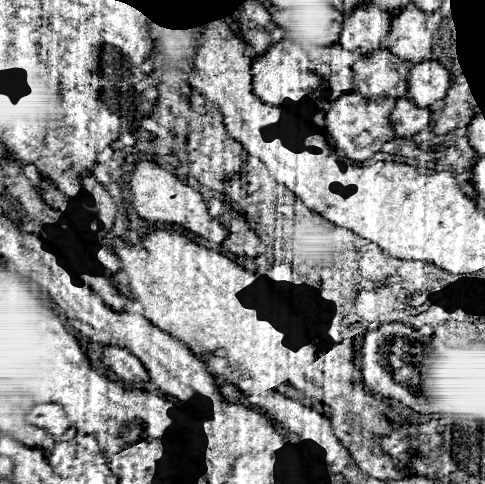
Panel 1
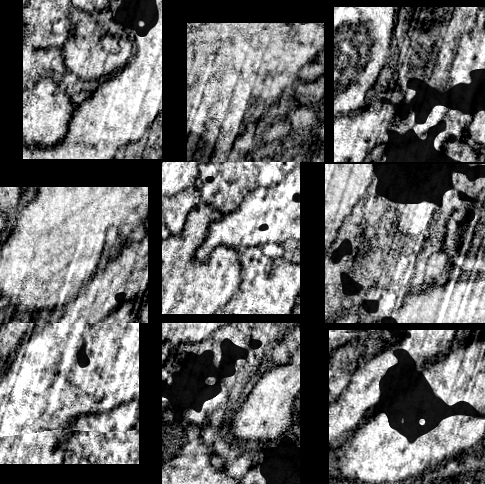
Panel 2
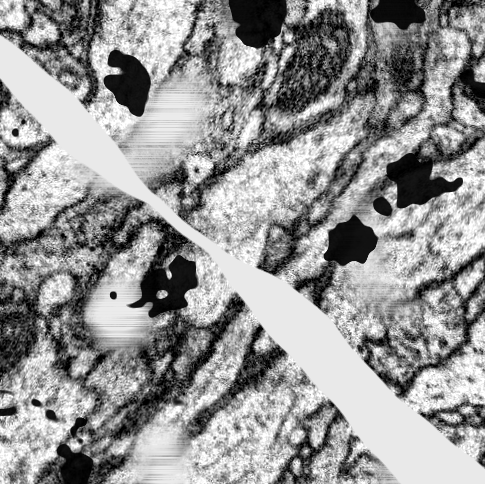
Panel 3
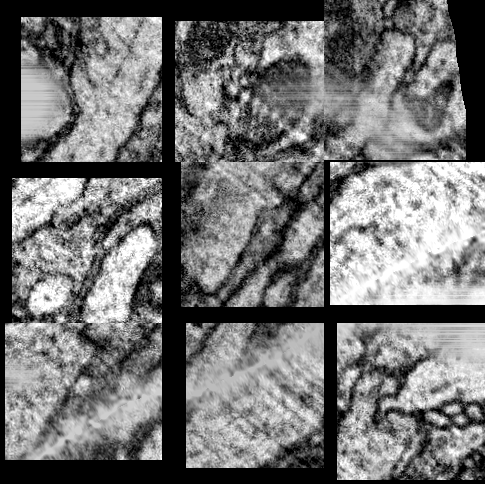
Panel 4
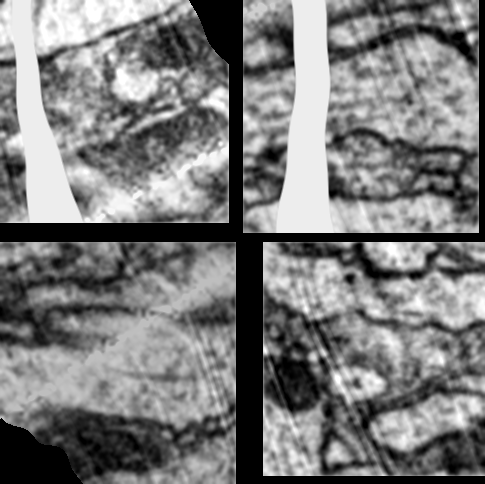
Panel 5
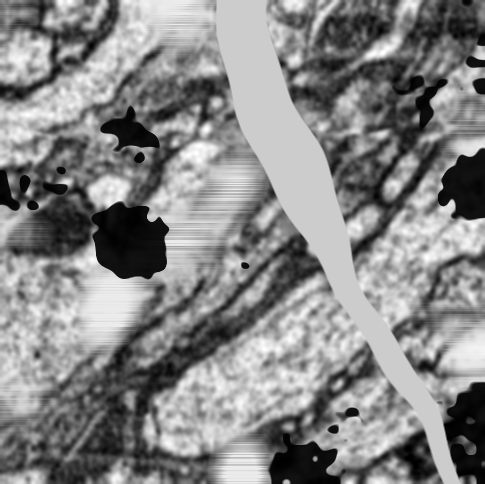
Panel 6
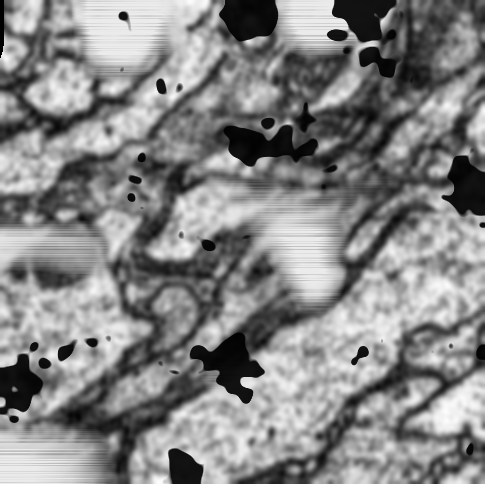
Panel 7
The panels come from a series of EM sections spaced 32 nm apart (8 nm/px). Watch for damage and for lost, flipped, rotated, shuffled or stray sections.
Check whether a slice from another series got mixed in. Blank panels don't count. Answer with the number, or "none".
none

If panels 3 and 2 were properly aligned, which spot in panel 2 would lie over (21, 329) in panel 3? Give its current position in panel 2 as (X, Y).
(177, 430)

